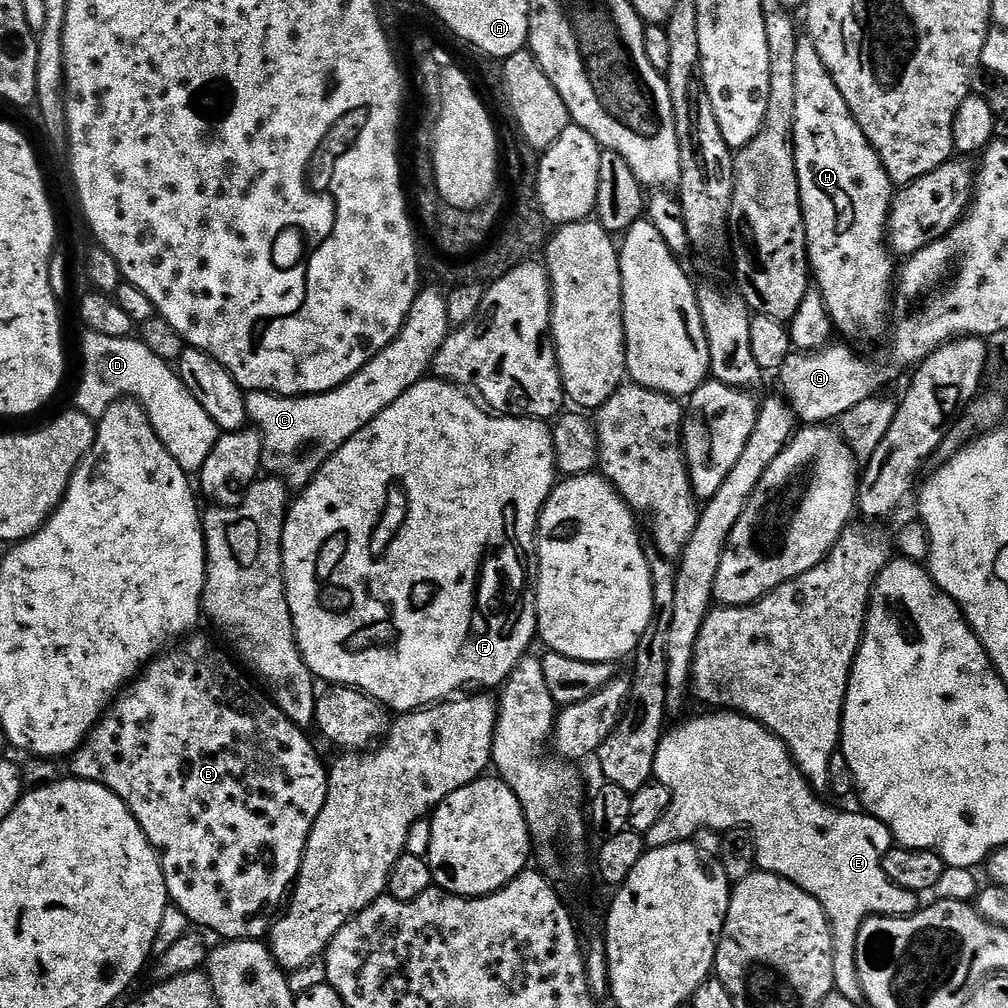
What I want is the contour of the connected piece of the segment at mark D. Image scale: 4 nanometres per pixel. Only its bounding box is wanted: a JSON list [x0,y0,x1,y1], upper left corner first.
[75,331,222,474]

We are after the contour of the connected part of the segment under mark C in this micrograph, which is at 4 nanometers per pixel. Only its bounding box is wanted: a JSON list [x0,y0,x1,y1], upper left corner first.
[244,356,414,465]

